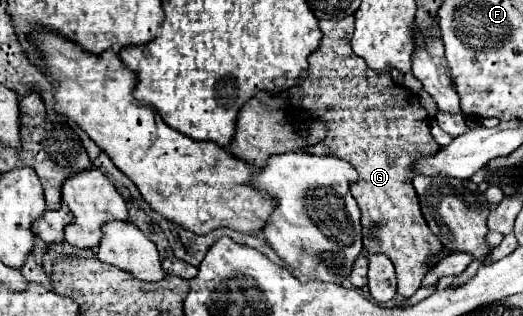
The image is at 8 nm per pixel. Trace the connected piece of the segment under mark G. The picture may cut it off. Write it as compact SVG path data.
M353 16L341 18L341 20L321 20L319 22L323 38L319 48L309 56L309 68L307 76L299 84L299 88L293 88L289 94L289 104L295 108L305 110L311 118L319 118L327 126L327 136L315 144L303 148L307 154L321 154L321 156L335 156L345 162L349 162L357 174L359 180L351 184L351 194L355 196L359 208L361 208L361 226L363 226L363 246L369 254L387 254L395 266L397 272L397 292L403 298L409 298L415 294L415 290L421 286L423 276L427 274L425 258L431 254L439 254L443 250L437 236L429 230L419 200L415 194L415 188L411 186L411 180L415 178L415 162L433 156L433 152L439 150L439 144L429 132L429 118L425 108L419 104L417 94L409 92L403 86L397 86L389 72L373 72L367 68L365 60L357 56L351 50L351 34L353 34Z

